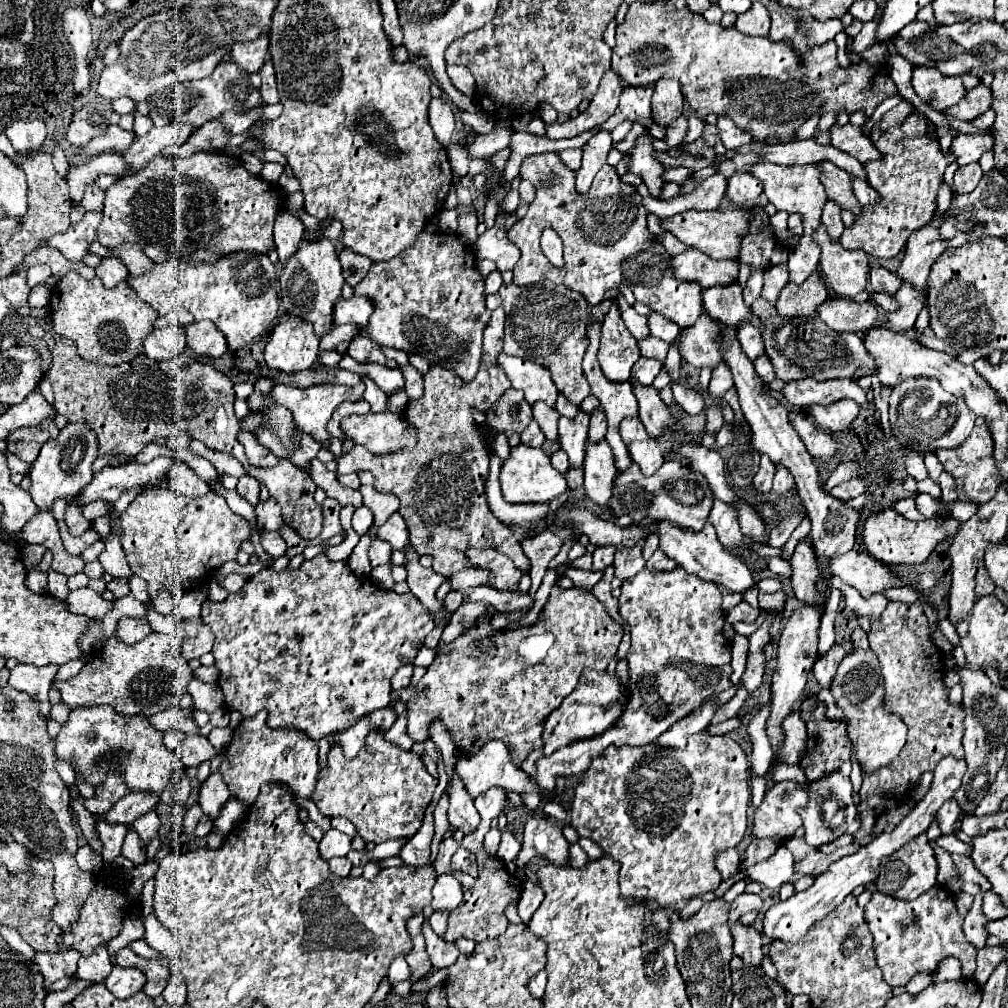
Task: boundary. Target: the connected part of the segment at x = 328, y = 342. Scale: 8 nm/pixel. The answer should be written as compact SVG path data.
M352 323L336 325L326 337L321 339L319 352L334 350L339 343L350 341L359 332L360 328Z

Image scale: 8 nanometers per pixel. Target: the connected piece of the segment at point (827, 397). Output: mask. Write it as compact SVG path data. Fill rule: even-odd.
M854 379L790 381L784 387L784 397L790 405L800 405L800 407L810 407L814 403L828 405L830 401L840 401L840 399L854 399L860 407L866 407L868 403L866 391L860 389Z

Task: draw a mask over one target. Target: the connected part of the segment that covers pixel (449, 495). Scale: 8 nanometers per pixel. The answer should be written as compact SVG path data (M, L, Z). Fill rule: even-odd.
M498 307L492 311L490 323L484 331L484 355L480 363L478 377L470 383L462 383L454 371L442 369L442 367L430 367L430 371L424 375L424 397L418 401L412 401L406 405L404 417L406 421L418 429L418 445L414 451L404 451L404 453L392 453L392 455L374 455L362 445L354 445L344 457L338 459L338 471L336 475L348 475L352 469L364 469L370 471L376 479L374 487L382 493L394 493L400 499L400 515L408 523L410 531L410 543L418 553L426 553L434 559L434 573L442 577L452 577L454 573L470 567L470 559L466 559L468 549L488 549L492 547L494 551L504 553L506 557L512 559L514 567L520 571L530 571L530 559L524 555L520 541L512 533L510 527L506 527L502 521L498 521L484 497L484 479L488 475L488 451L484 449L480 429L476 427L472 419L472 409L476 411L486 411L508 387L510 381L506 379L506 373L502 367L498 367L498 355L502 353L502 339L504 339L504 309Z

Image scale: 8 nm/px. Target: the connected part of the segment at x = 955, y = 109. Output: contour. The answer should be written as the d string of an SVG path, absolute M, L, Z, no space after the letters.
M978 85L978 87L966 89L964 97L962 97L956 105L952 105L950 109L944 109L944 111L942 111L942 115L944 115L944 125L950 127L952 119L970 121L970 119L978 117L980 113L988 111L988 109L990 109L990 103L992 103L992 91L990 91L990 87Z

